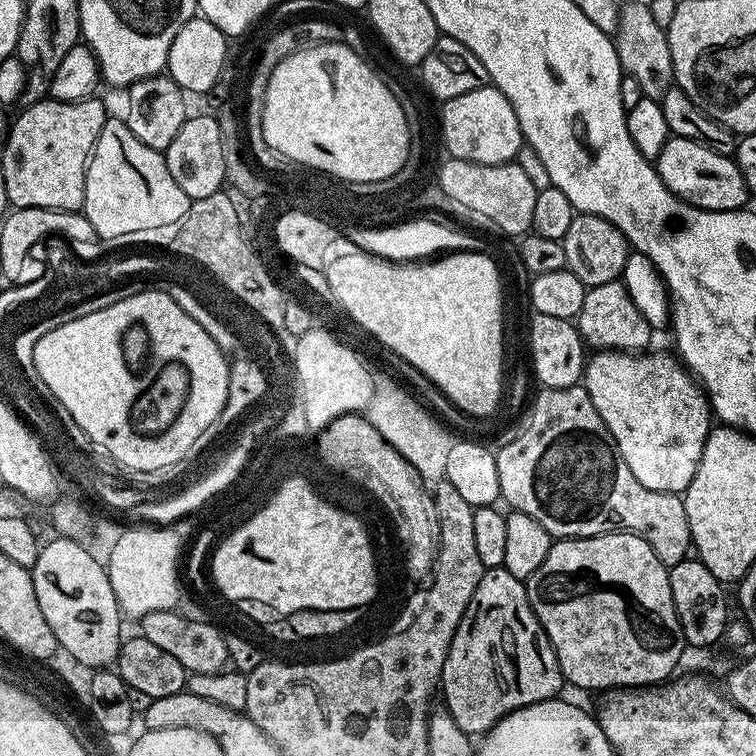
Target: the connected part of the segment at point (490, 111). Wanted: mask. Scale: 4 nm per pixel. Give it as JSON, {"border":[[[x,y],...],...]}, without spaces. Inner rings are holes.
{"border":[[[485,86],[478,90],[470,90],[470,94],[458,94],[458,98],[443,101],[440,112],[440,132],[444,135],[444,144],[448,147],[447,155],[453,160],[478,162],[486,166],[513,163],[519,157],[520,149],[525,147],[524,135],[518,126],[518,114],[514,114],[514,106],[498,89]]]}

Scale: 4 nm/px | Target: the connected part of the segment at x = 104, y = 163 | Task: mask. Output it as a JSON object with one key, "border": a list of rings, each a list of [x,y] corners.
{"border":[[[110,118],[102,126],[102,134],[98,134],[98,142],[92,147],[92,157],[88,160],[88,169],[84,175],[84,207],[85,218],[98,230],[105,242],[126,238],[130,234],[156,234],[170,222],[178,222],[182,214],[186,214],[189,206],[188,195],[174,177],[164,161],[164,153],[146,146],[146,142],[138,142],[123,119]]]}

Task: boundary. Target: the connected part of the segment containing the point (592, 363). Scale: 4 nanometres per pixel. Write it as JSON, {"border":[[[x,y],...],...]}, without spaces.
{"border":[[[619,350],[597,351],[595,355],[593,355],[596,357],[594,357],[593,360],[591,357],[591,359],[587,361],[582,383],[584,387],[588,389],[588,393],[594,402],[594,406],[598,410],[598,414],[602,414],[602,422],[606,422],[606,426],[610,430],[610,434],[614,438],[614,442],[626,462],[626,466],[630,466],[630,470],[634,474],[634,478],[638,478],[638,482],[642,482],[642,486],[646,486],[646,490],[683,494],[690,486],[690,478],[694,478],[694,474],[698,470],[698,462],[702,458],[702,450],[706,446],[706,438],[714,427],[712,409],[708,406],[708,397],[705,396],[703,388],[700,387],[692,373],[680,363],[675,355],[669,354],[669,356],[667,356],[664,352],[656,352],[653,356],[644,355],[648,354],[633,354]]]}

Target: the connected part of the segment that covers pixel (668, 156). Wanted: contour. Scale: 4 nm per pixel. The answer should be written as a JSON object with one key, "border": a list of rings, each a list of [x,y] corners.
{"border":[[[669,135],[666,146],[662,146],[654,163],[664,185],[678,199],[696,208],[705,208],[711,212],[735,212],[743,209],[747,205],[744,203],[750,199],[748,187],[735,159],[718,154],[705,144],[690,142],[690,138]]]}

